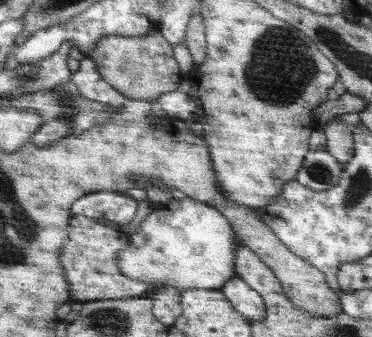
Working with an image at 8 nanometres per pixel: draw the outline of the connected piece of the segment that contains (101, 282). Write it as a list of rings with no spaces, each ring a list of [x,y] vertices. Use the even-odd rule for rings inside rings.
[[[73,215],[70,219],[71,244],[63,254],[62,263],[66,267],[67,282],[71,282],[71,296],[75,300],[103,300],[105,298],[133,298],[143,296],[149,283],[127,277],[119,269],[117,254],[129,246],[129,235],[115,229],[114,225],[100,224],[87,216]]]

